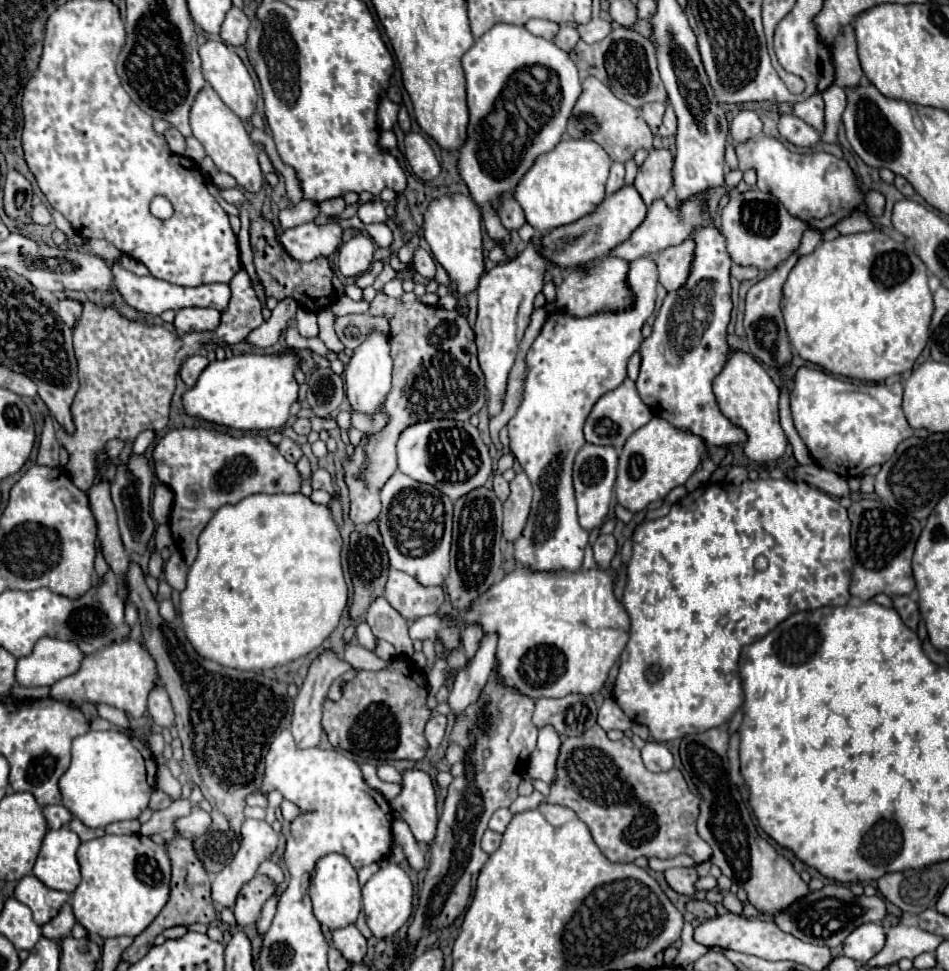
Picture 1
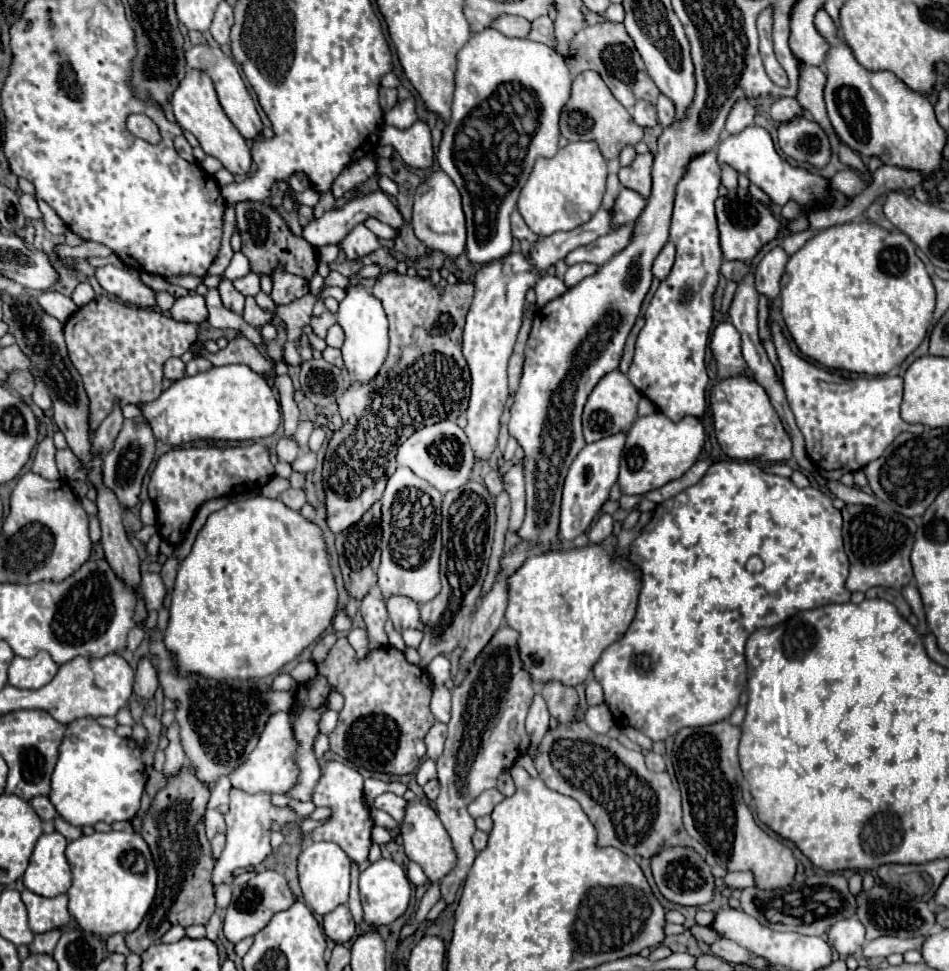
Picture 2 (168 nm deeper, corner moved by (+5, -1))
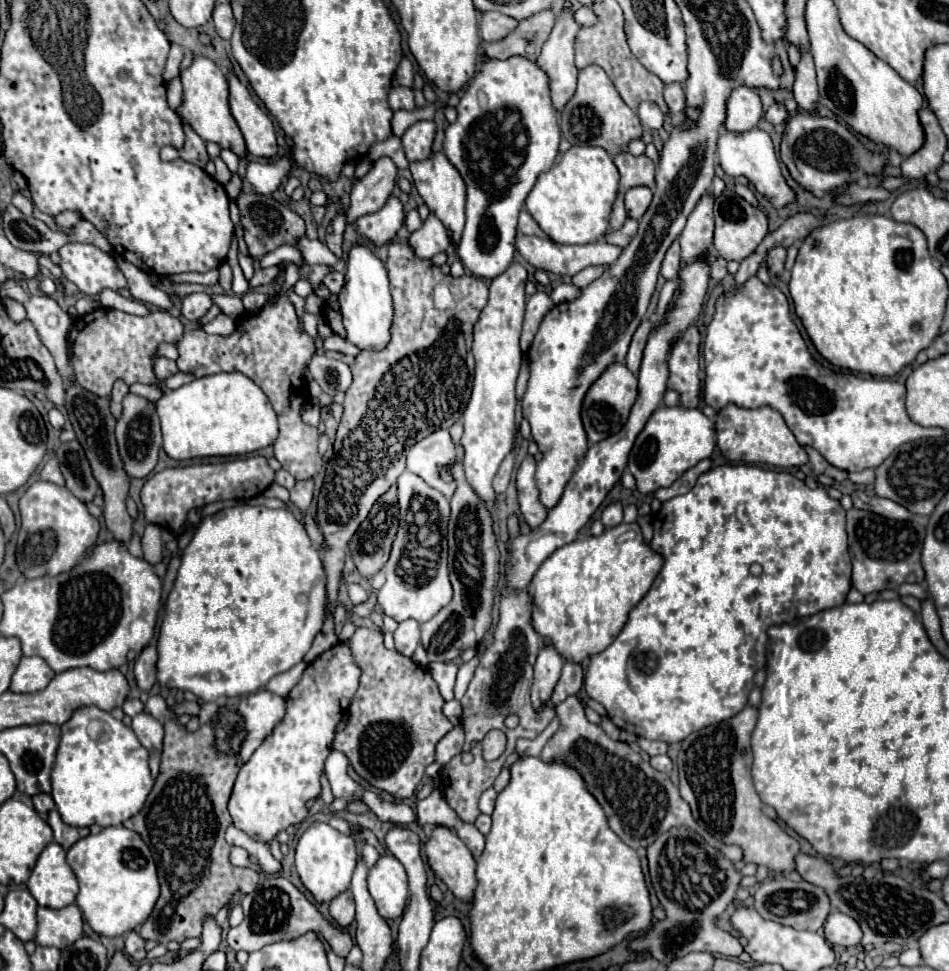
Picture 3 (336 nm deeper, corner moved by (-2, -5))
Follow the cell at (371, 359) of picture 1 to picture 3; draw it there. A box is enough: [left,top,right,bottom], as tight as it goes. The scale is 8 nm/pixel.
[339,246,393,350]

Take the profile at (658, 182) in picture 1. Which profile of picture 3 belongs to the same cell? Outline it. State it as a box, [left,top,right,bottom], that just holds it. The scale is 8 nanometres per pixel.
[615,152,655,190]

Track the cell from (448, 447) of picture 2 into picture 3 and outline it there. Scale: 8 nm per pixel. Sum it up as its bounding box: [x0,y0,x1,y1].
[407,430,463,498]

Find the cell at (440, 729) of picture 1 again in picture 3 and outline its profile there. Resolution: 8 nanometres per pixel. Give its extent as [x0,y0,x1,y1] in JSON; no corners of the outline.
[435,726,463,766]

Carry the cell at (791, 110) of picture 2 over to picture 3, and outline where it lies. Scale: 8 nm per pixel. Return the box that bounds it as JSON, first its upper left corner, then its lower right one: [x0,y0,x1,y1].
[765,102,787,124]

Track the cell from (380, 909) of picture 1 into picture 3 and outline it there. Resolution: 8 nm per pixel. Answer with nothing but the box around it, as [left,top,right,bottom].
[367,854,409,920]

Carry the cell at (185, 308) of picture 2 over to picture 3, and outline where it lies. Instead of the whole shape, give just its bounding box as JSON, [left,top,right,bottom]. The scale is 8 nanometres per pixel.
[181,292,211,320]

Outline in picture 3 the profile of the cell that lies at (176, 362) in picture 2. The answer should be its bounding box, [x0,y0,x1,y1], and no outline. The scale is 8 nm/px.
[153,358,179,382]

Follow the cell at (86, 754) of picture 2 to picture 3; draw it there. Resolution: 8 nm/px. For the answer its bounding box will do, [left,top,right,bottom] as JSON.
[51,706,153,828]

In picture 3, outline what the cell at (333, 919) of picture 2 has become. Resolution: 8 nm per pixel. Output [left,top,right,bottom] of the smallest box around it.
[329,892,355,928]

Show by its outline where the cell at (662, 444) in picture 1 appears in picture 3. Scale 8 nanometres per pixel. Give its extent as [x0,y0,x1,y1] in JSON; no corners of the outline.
[629,408,715,494]

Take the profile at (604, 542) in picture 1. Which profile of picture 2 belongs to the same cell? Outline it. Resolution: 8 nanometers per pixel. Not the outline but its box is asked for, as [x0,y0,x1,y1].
[588,514,612,544]

